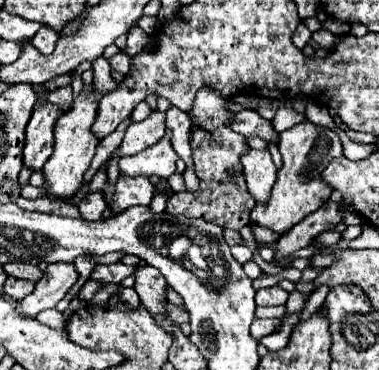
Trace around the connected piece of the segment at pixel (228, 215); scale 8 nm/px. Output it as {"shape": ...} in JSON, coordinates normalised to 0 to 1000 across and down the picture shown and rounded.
{"shape":[[[615,470],[609,486],[530,486],[525,514],[493,524],[493,519],[462,519],[456,546],[446,541],[441,557],[456,551],[456,578],[488,578],[504,589],[536,589],[546,600],[562,600],[583,616],[609,616],[609,622],[636,622],[652,611],[652,589],[662,568],[673,562],[673,535],[652,514],[652,492],[641,470]]]}

